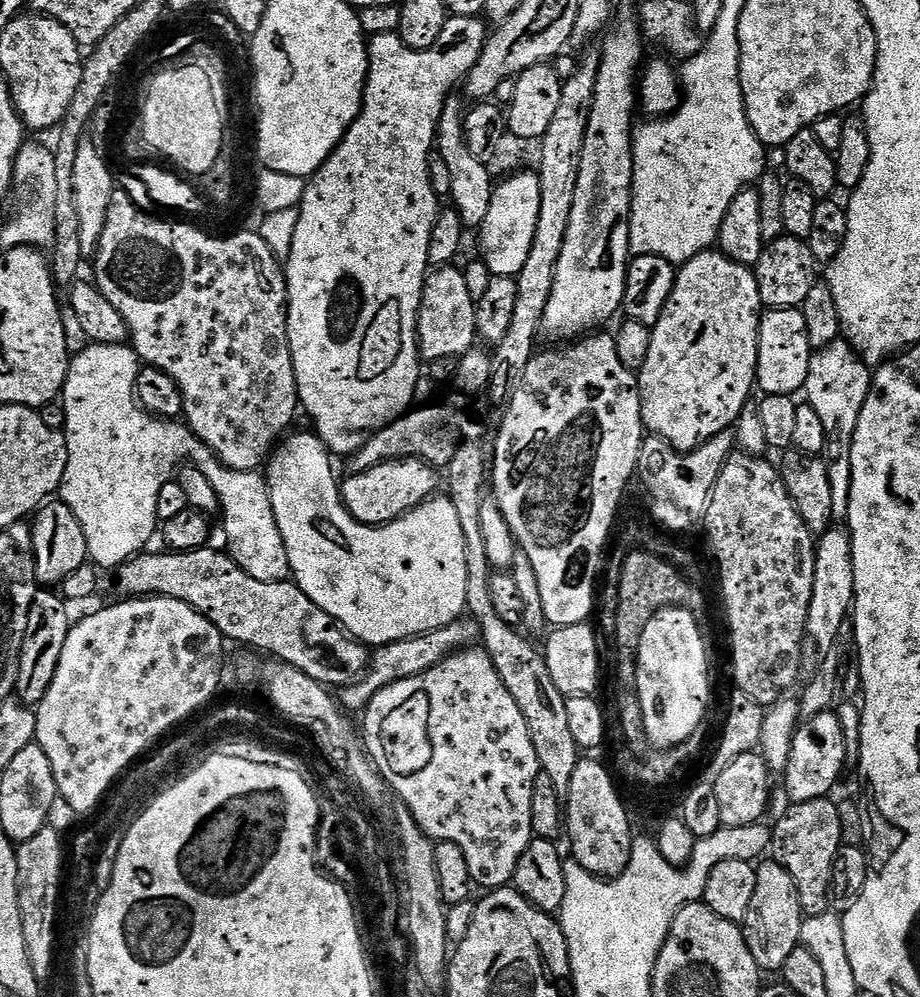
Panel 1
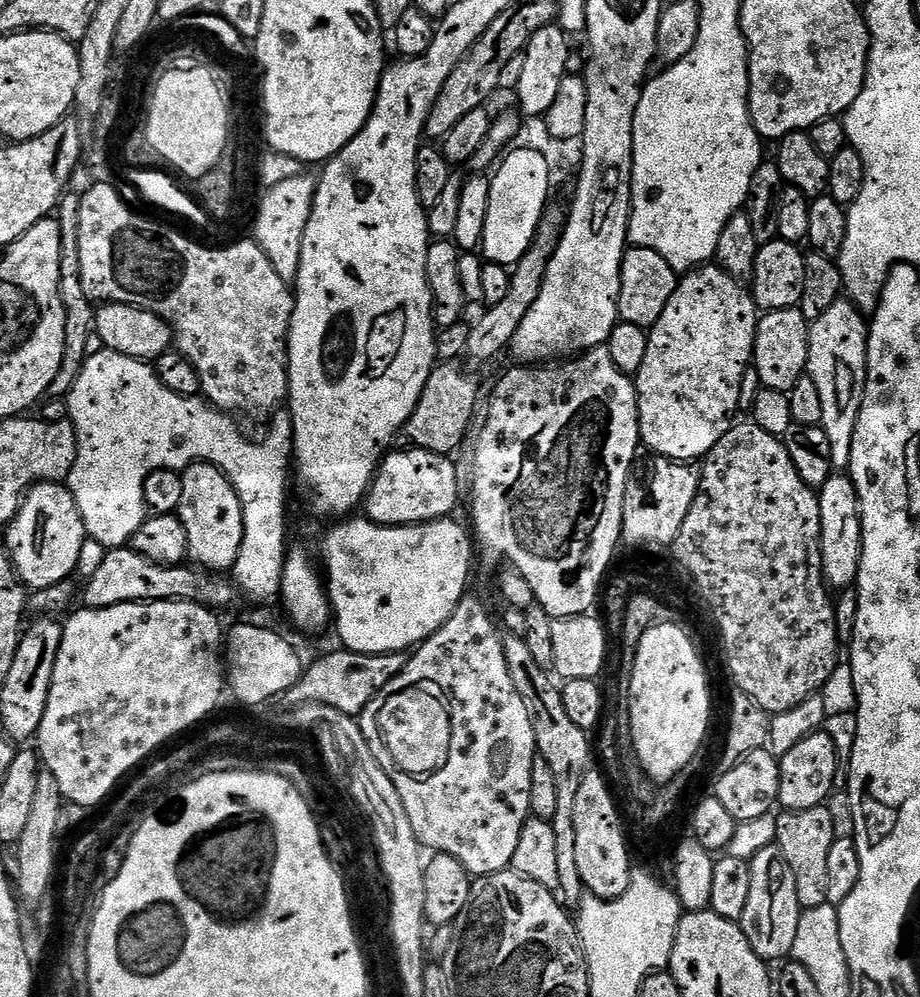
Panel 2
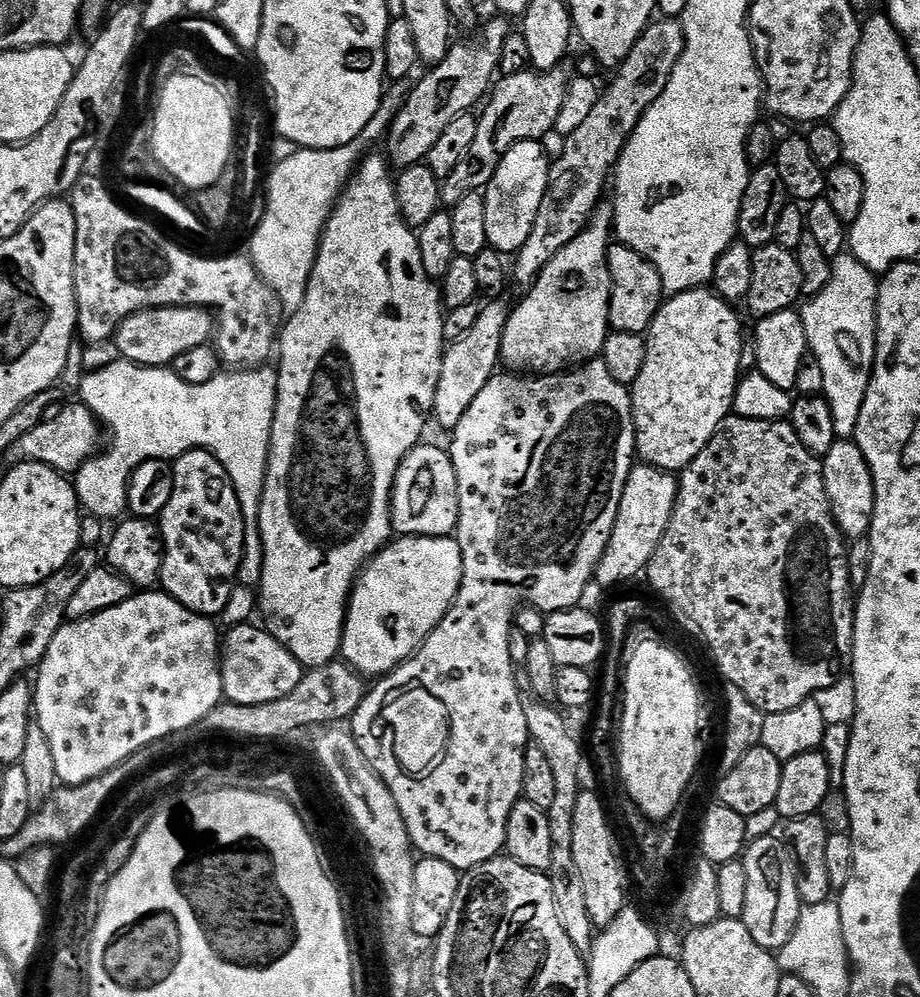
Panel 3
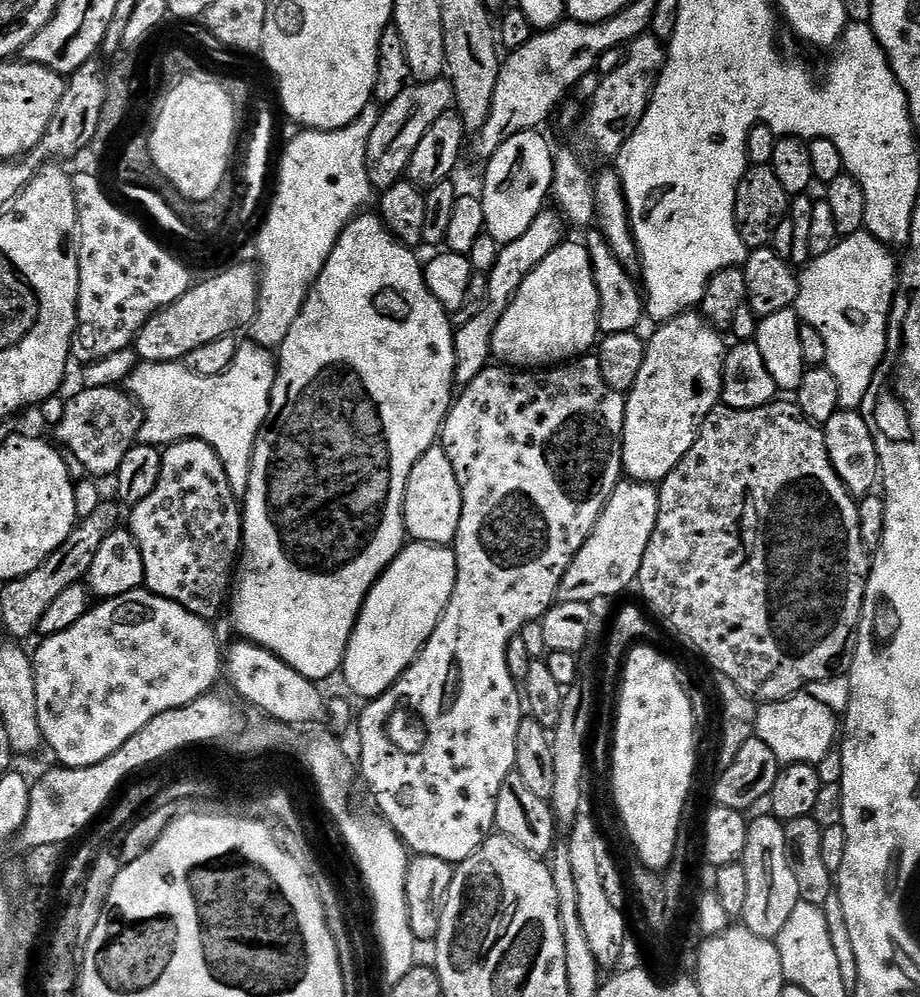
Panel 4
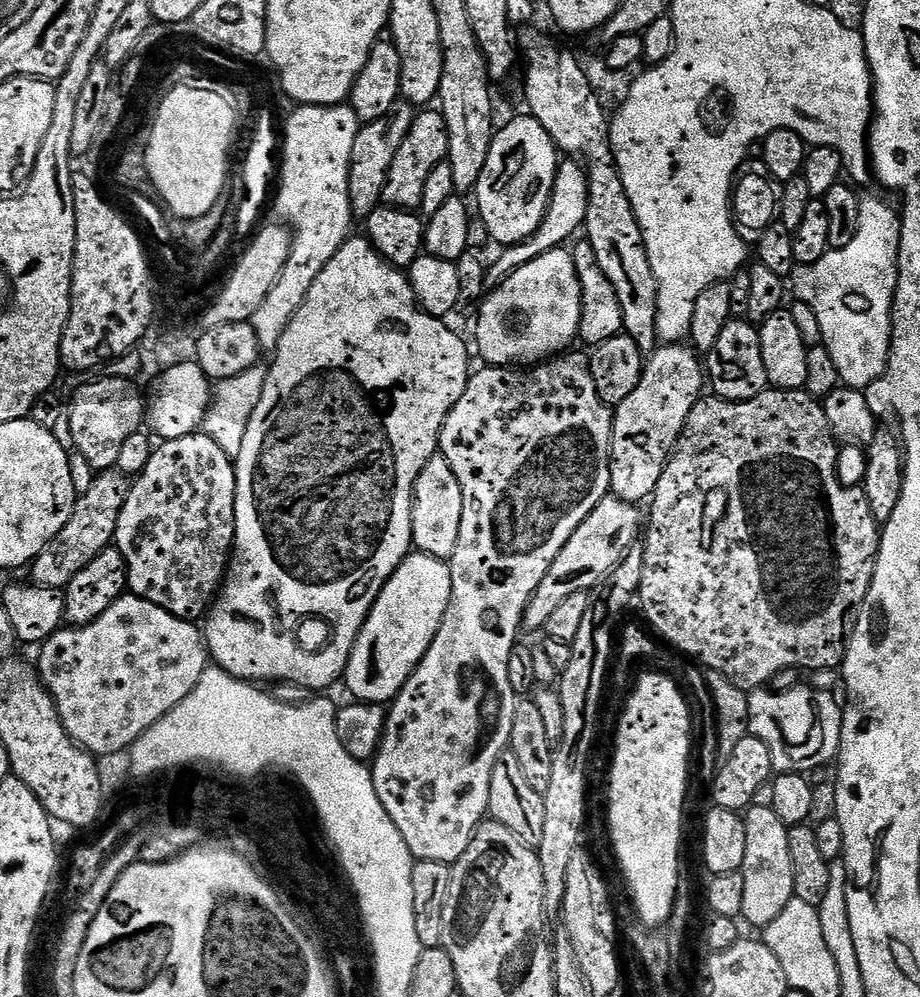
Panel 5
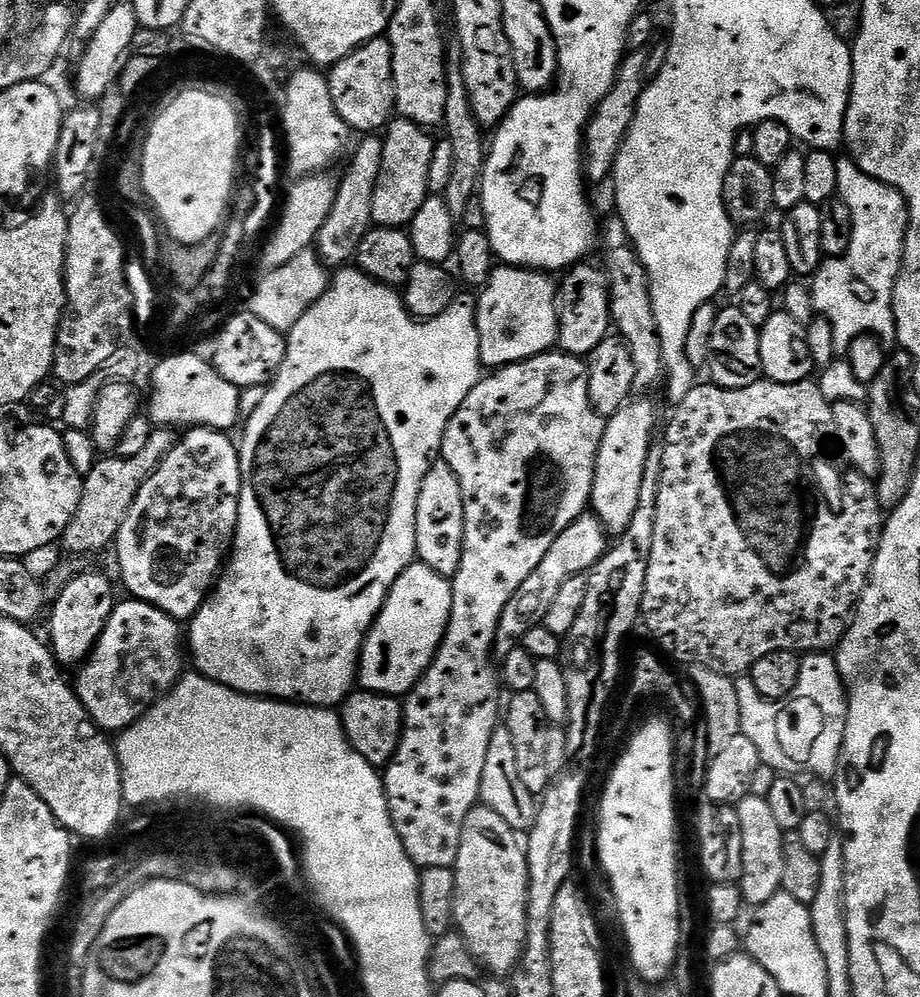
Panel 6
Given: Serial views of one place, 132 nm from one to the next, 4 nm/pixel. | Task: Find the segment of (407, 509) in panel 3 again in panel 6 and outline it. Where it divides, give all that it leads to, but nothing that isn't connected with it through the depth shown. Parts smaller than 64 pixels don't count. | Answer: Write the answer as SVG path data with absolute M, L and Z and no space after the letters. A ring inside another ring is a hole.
M437 459L422 478L422 490L418 494L416 507L416 554L419 563L430 566L439 576L455 576L462 562L464 549L464 503L462 486L454 470L444 459Z

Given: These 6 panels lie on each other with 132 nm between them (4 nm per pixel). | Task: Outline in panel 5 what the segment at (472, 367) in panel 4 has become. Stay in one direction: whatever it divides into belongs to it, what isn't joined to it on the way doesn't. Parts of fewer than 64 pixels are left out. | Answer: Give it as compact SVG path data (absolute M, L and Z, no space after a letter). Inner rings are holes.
M564 158L559 161L552 187L552 197L538 230L528 240L520 244L505 247L502 258L494 263L488 272L488 284L497 286L503 283L507 276L514 274L522 266L550 250L567 245L568 239L576 231L585 227L588 218L588 203L590 202L590 186L588 185L588 170L576 158Z

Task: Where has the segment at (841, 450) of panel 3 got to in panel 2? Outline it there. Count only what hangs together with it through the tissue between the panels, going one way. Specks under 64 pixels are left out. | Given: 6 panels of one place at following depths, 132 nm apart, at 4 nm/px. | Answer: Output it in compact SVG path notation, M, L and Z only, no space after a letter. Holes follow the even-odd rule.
M834 474L818 490L820 498L820 553L824 582L832 590L851 588L856 583L862 558L860 503L851 476Z

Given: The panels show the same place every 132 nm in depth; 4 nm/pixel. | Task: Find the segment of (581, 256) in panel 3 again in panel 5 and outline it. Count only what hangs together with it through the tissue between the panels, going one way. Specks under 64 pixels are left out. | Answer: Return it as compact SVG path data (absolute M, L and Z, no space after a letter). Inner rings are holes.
M561 246L534 258L489 291L478 311L480 317L476 320L476 344L480 347L480 356L485 365L497 368L535 366L567 353L571 349L568 347L577 343L582 318L582 286L571 251Z

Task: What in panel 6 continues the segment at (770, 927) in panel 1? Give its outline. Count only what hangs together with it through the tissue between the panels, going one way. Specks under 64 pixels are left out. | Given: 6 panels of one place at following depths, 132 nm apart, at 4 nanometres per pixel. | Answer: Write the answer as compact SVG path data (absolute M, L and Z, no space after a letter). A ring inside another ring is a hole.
M756 795L743 796L734 805L738 814L738 826L742 826L742 874L738 883L744 895L744 903L748 906L759 906L770 902L774 894L782 891L782 870L786 863L784 832L770 810L767 795Z

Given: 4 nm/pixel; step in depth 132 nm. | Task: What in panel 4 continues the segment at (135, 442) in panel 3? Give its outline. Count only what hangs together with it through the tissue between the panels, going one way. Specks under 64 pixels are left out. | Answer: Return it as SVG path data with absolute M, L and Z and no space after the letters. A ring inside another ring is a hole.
M251 342L241 343L234 362L222 374L214 378L202 378L188 369L184 362L140 362L126 379L126 391L140 405L139 443L153 446L177 444L179 440L201 440L218 454L230 478L230 486L238 498L246 494L250 486L250 466L258 434L268 417L270 398L276 381L277 357L273 349L263 348Z

